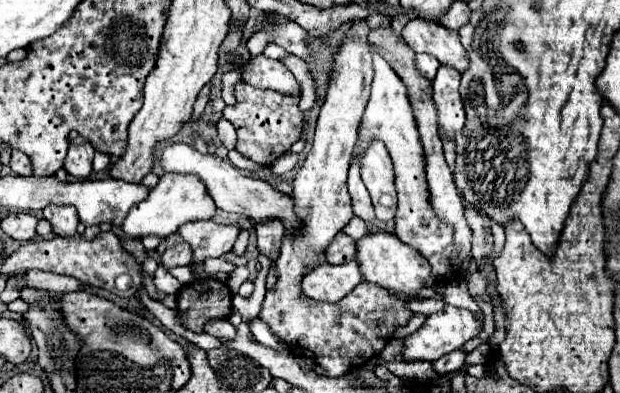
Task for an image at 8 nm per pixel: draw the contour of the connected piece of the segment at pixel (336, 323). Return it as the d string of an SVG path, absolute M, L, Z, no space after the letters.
M354 23L334 55L334 75L330 79L326 101L320 109L312 147L292 181L294 213L304 225L294 229L294 233L284 233L282 249L274 261L278 279L274 289L266 291L260 313L260 319L270 325L272 333L288 343L294 355L308 357L316 365L322 365L326 377L344 377L370 357L380 355L394 331L406 325L414 315L406 307L406 301L368 281L360 283L336 303L314 301L302 293L302 277L306 271L320 265L320 257L326 253L326 247L354 217L346 177L374 75L372 57L366 45L368 31L366 23Z

